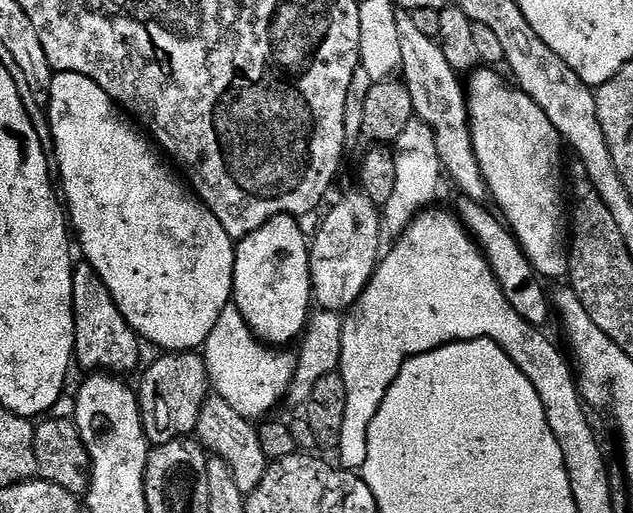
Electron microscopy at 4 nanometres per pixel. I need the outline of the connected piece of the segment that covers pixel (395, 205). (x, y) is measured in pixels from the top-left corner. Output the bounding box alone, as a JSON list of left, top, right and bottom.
[381,117,445,236]

